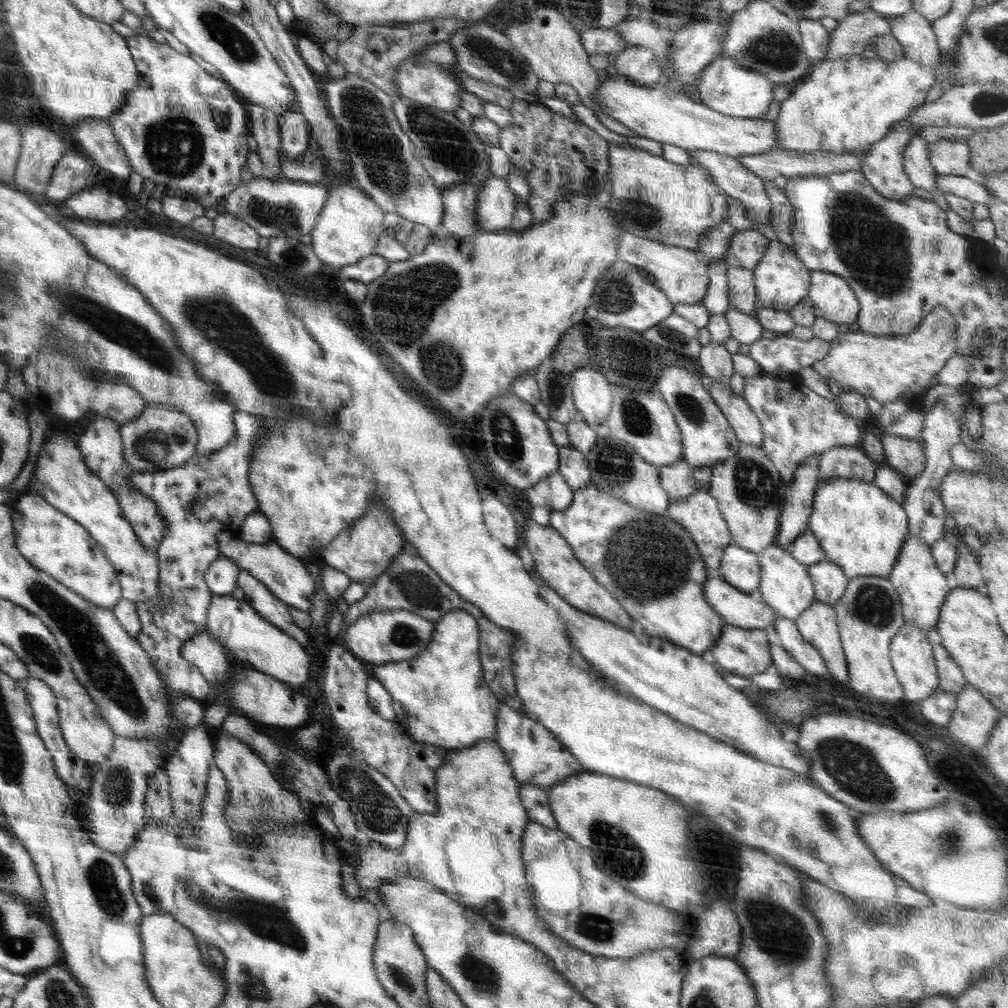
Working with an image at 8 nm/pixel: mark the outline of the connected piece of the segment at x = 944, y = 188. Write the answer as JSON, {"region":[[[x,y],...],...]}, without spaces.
{"region":[[[937,175],[935,188],[937,193],[955,194],[956,196],[967,198],[973,203],[982,203],[990,206],[998,202],[984,185],[980,185],[965,176]]]}

